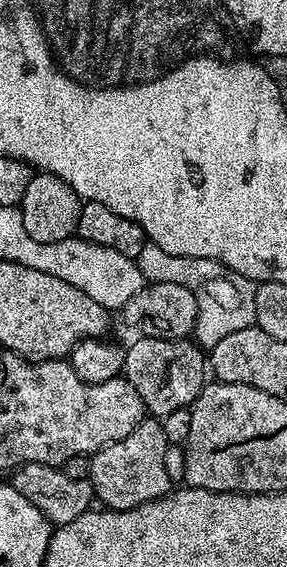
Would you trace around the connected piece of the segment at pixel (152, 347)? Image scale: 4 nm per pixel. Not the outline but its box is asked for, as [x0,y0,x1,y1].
[122,336,205,418]

